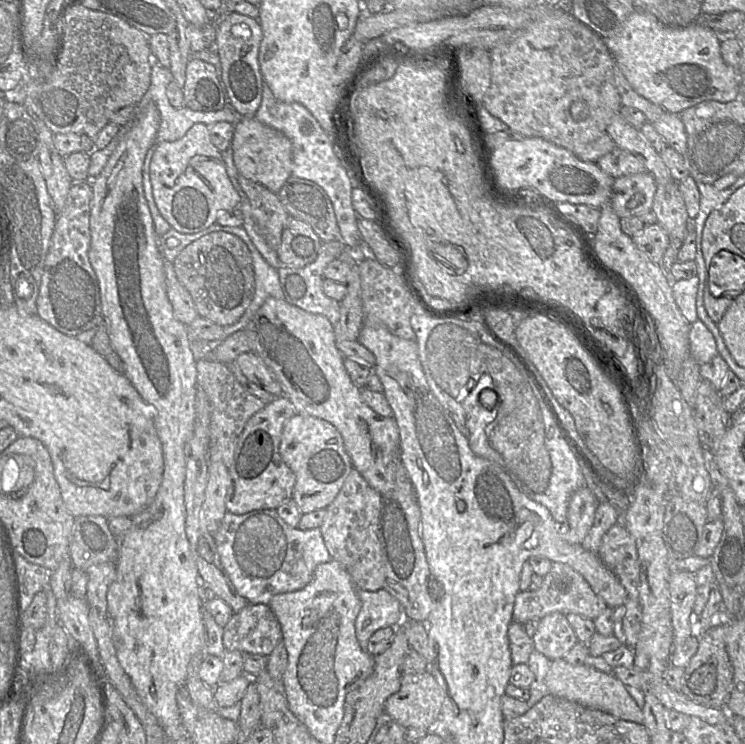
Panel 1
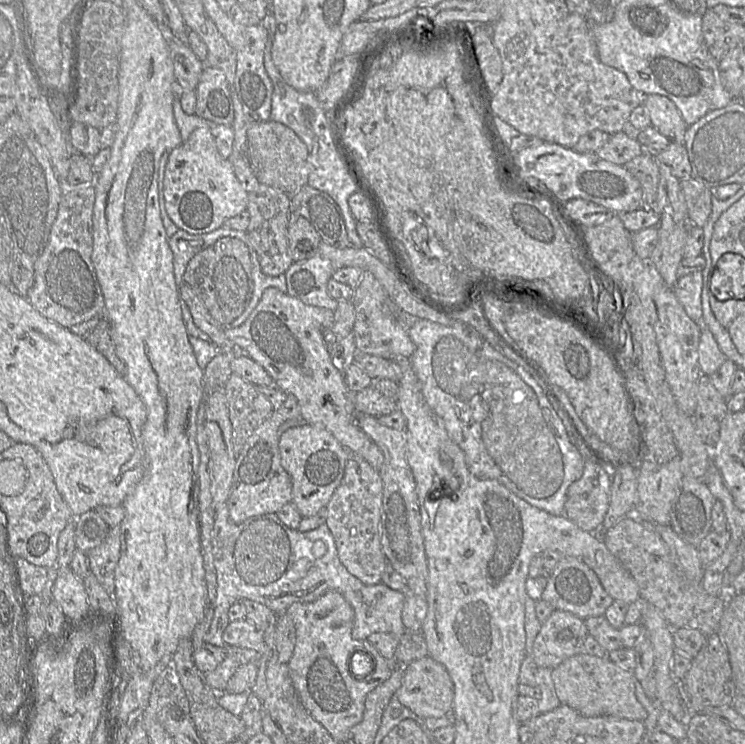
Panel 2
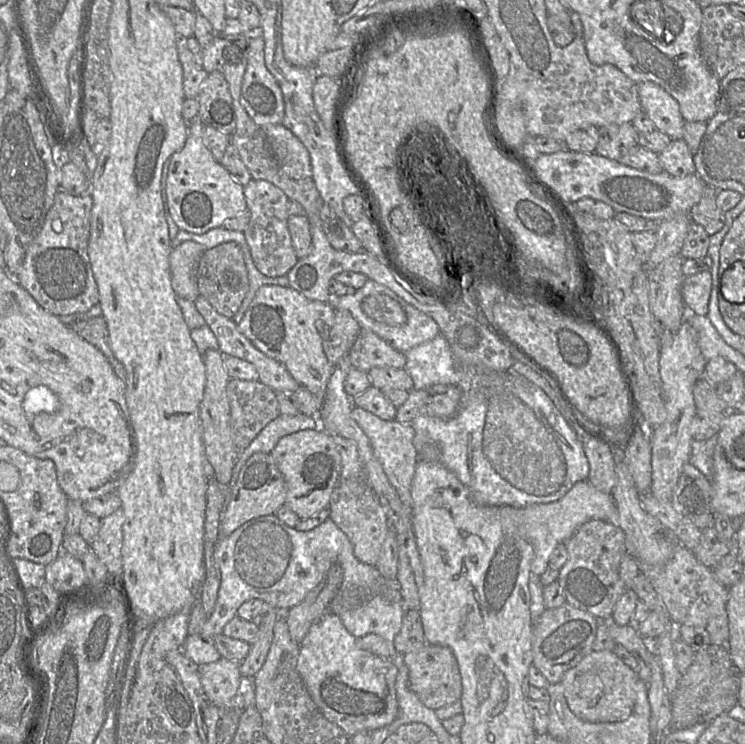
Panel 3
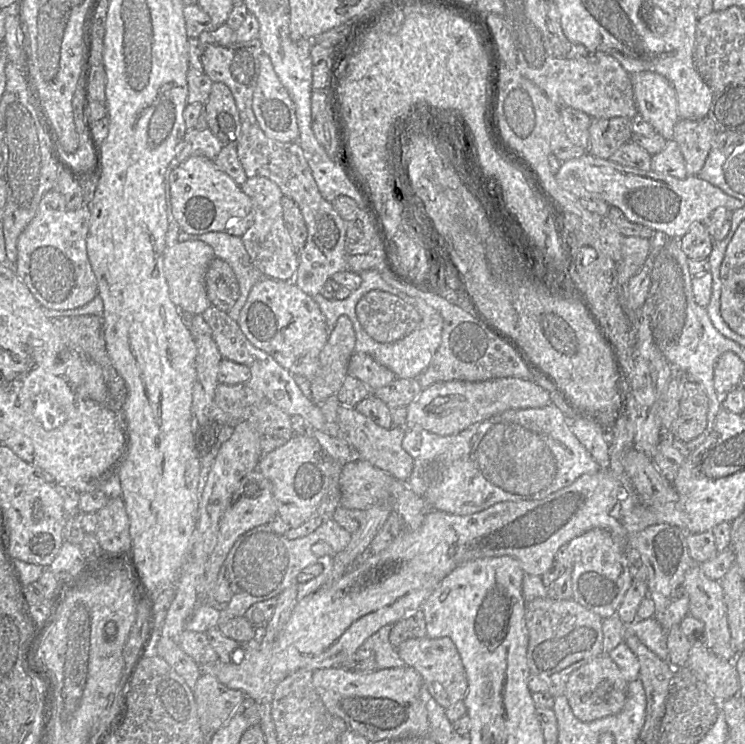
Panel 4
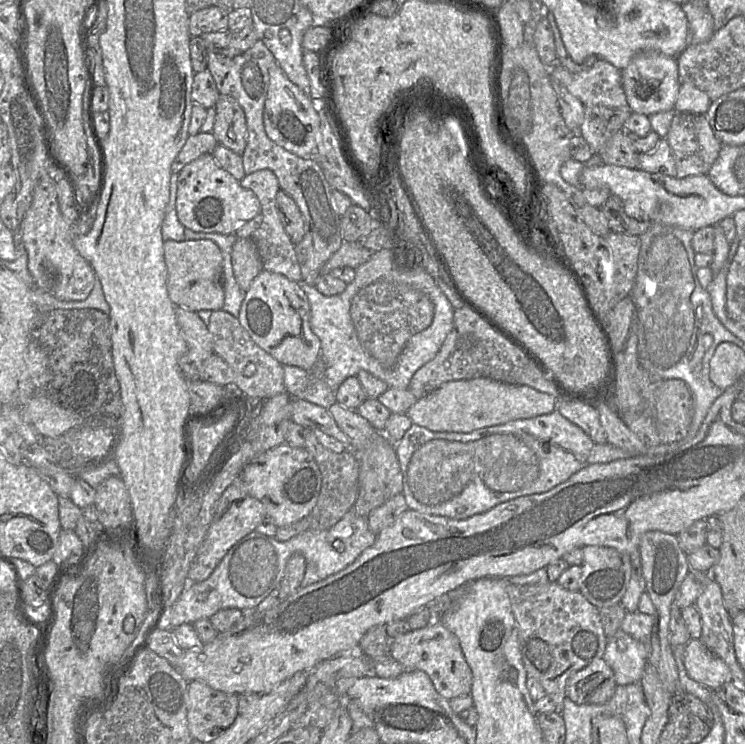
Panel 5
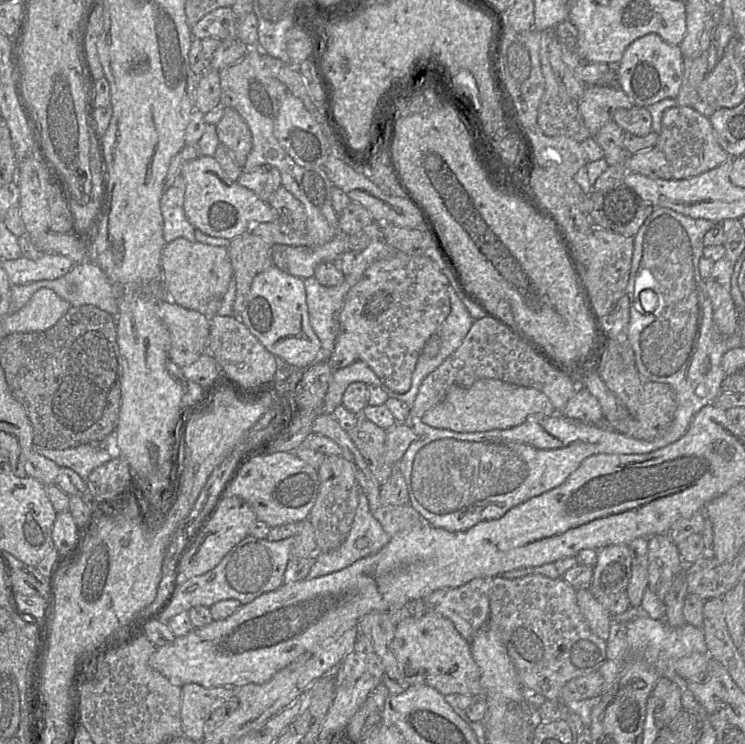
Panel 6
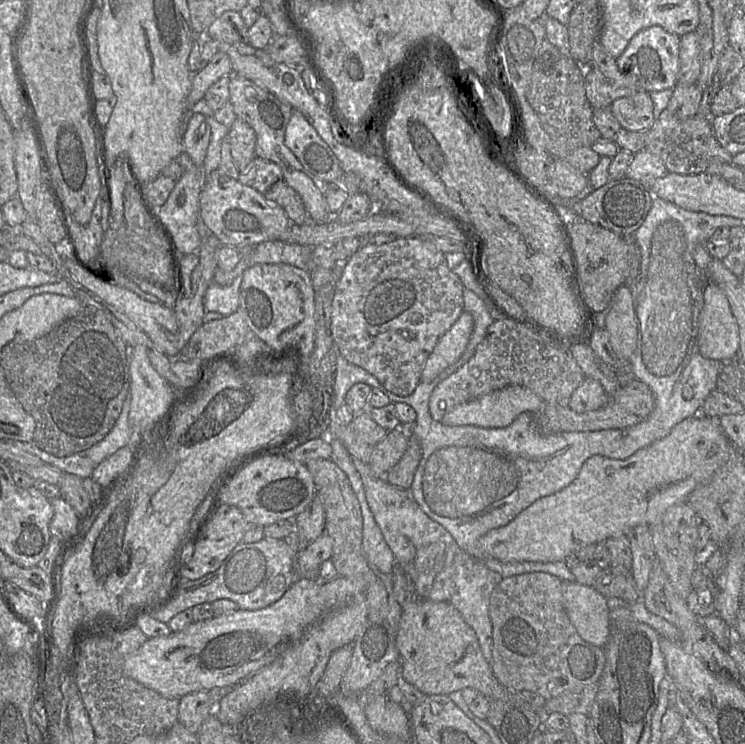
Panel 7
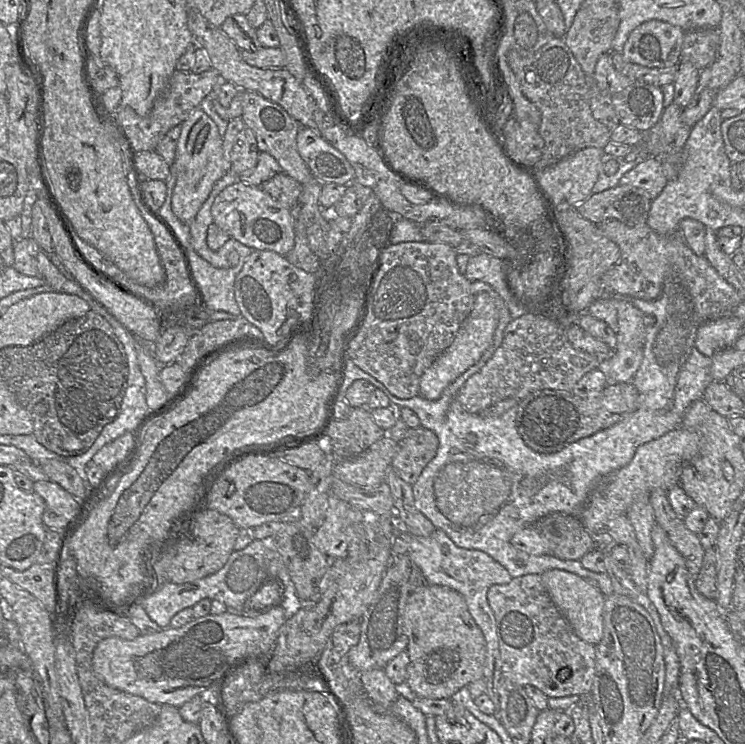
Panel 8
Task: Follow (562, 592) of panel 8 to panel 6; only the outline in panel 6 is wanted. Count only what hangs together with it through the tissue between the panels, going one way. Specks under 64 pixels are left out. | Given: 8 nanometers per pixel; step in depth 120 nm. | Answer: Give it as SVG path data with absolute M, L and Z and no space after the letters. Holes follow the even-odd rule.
M589 589L576 591L577 604L591 631L600 639L607 641L611 626L611 616L592 595Z

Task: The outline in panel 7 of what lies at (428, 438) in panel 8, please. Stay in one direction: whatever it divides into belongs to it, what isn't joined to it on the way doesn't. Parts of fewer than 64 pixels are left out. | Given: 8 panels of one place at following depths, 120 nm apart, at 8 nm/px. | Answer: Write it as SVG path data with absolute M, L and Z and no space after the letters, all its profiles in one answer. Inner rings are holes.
M412 435L409 437L404 455L398 463L387 472L384 477L385 480L393 486L409 490L421 457L421 444L418 438Z

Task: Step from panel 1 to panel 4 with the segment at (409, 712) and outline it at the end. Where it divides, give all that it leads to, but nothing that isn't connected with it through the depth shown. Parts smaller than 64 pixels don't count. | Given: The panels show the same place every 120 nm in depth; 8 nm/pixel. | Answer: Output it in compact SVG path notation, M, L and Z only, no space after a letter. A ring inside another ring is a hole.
M411 638L401 643L397 652L405 666L412 667L420 674L423 686L444 709L465 698L468 688L466 673L456 646L450 638Z

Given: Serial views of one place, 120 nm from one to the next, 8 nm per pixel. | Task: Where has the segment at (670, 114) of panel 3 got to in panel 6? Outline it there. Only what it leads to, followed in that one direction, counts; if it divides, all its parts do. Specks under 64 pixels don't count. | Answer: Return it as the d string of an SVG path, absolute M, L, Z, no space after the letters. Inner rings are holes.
M650 33L632 42L616 67L616 85L630 98L633 105L648 107L666 98L675 99L683 75L683 55L680 46L666 43L659 35Z

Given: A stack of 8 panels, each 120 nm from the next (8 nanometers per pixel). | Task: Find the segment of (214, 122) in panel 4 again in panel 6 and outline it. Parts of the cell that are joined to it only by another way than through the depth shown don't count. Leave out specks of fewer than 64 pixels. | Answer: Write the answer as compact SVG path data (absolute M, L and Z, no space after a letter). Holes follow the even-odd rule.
M225 107L216 132L219 142L229 149L236 164L243 168L252 149L252 135L245 120L235 109Z

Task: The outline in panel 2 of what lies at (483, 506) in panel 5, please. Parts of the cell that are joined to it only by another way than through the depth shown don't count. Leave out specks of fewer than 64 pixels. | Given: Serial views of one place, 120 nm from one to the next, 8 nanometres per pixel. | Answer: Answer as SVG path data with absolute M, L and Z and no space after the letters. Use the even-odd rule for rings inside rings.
M419 318L408 334L416 347L410 360L423 398L463 451L469 471L479 479L498 481L519 498L549 514L564 515L566 491L581 478L584 459L570 442L561 419L539 384L523 367L506 358L462 322L444 326Z

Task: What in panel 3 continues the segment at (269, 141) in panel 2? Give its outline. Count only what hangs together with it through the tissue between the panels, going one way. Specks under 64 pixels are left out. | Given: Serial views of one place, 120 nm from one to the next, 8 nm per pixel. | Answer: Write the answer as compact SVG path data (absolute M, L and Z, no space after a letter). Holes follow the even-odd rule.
M283 124L260 126L280 169L292 179L312 177L310 155L303 143Z

